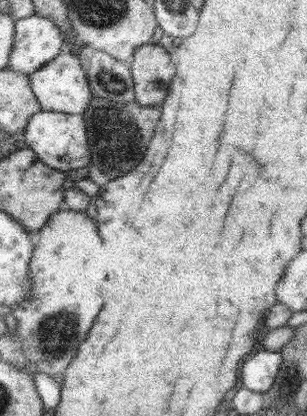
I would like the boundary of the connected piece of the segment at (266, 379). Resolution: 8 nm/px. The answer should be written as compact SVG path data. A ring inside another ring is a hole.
M260 350L242 368L243 386L265 395L270 394L282 374L284 362L281 352Z

